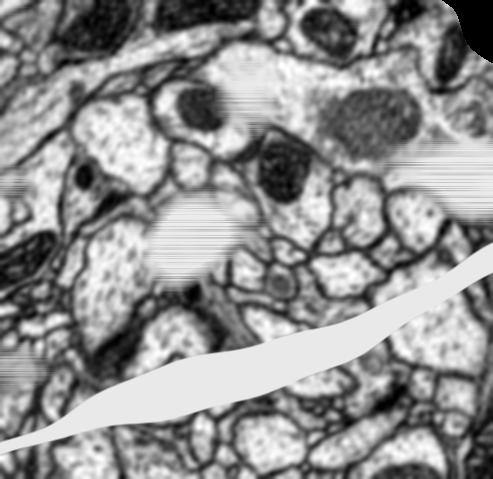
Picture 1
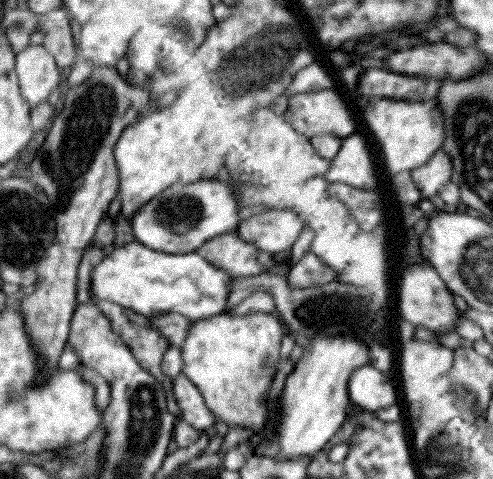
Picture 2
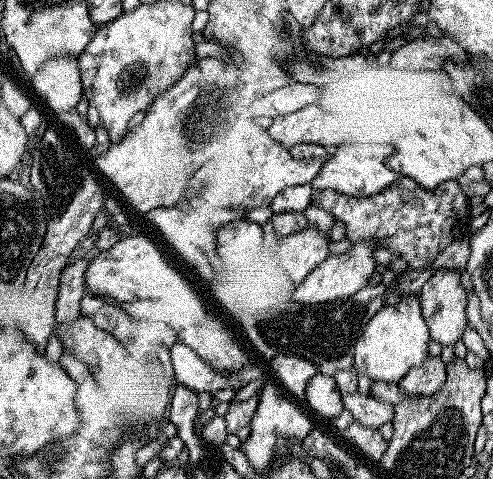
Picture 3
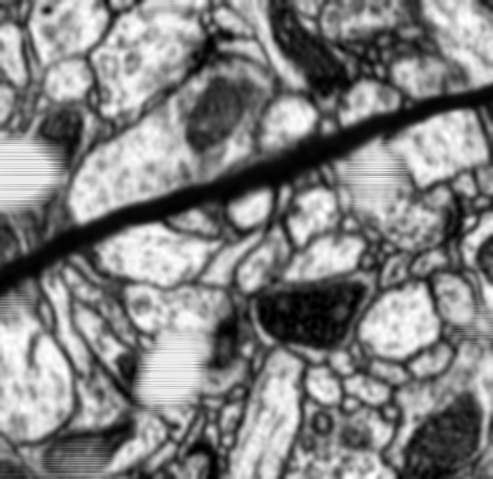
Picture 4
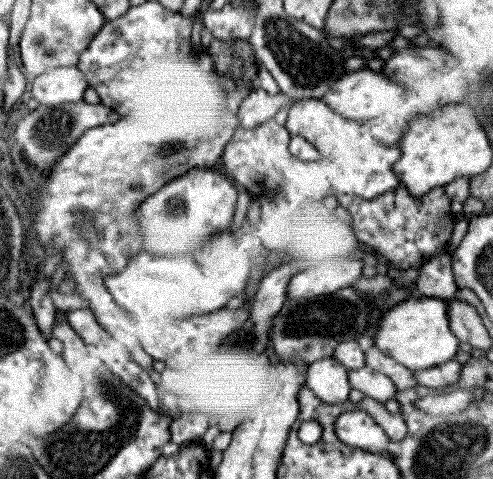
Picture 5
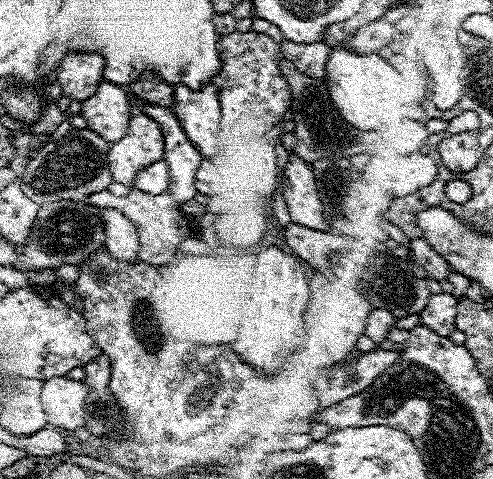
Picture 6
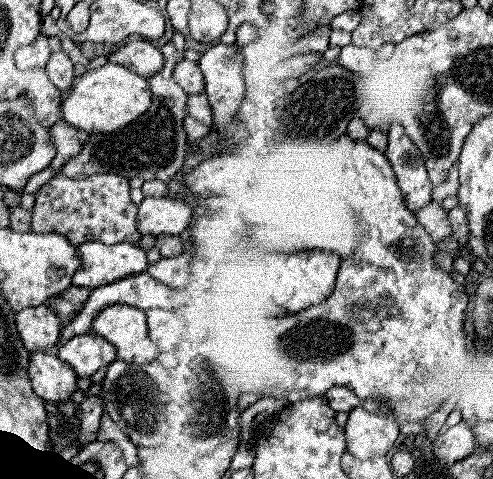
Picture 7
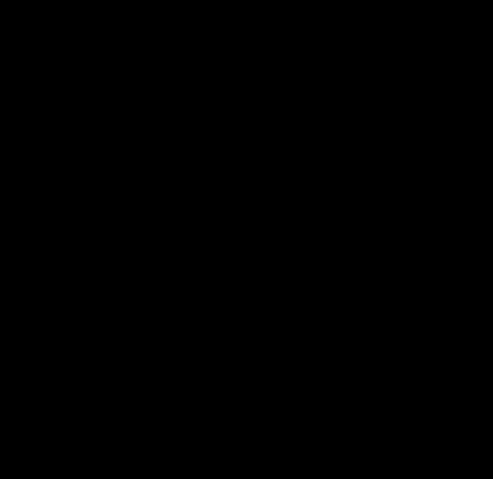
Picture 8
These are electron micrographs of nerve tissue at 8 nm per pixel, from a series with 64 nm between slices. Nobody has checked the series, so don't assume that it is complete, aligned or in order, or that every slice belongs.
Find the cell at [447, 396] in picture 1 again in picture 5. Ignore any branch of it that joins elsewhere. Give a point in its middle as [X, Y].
[485, 186]

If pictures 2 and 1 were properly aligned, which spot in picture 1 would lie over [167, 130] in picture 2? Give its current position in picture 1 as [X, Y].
[267, 66]

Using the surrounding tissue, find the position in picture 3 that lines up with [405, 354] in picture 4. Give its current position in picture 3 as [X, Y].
[398, 376]

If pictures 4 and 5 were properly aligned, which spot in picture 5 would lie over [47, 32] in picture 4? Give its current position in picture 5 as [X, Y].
[38, 38]

